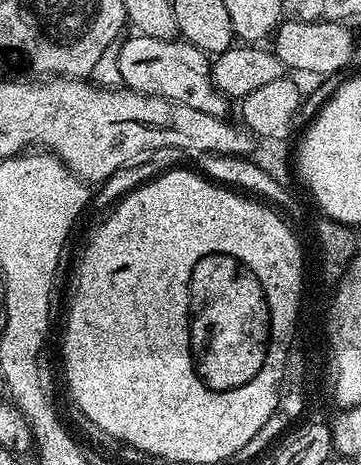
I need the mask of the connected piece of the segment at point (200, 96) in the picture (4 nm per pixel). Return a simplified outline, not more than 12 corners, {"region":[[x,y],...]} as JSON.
{"region":[[131,36],[126,89],[222,118],[229,98],[191,42]]}

